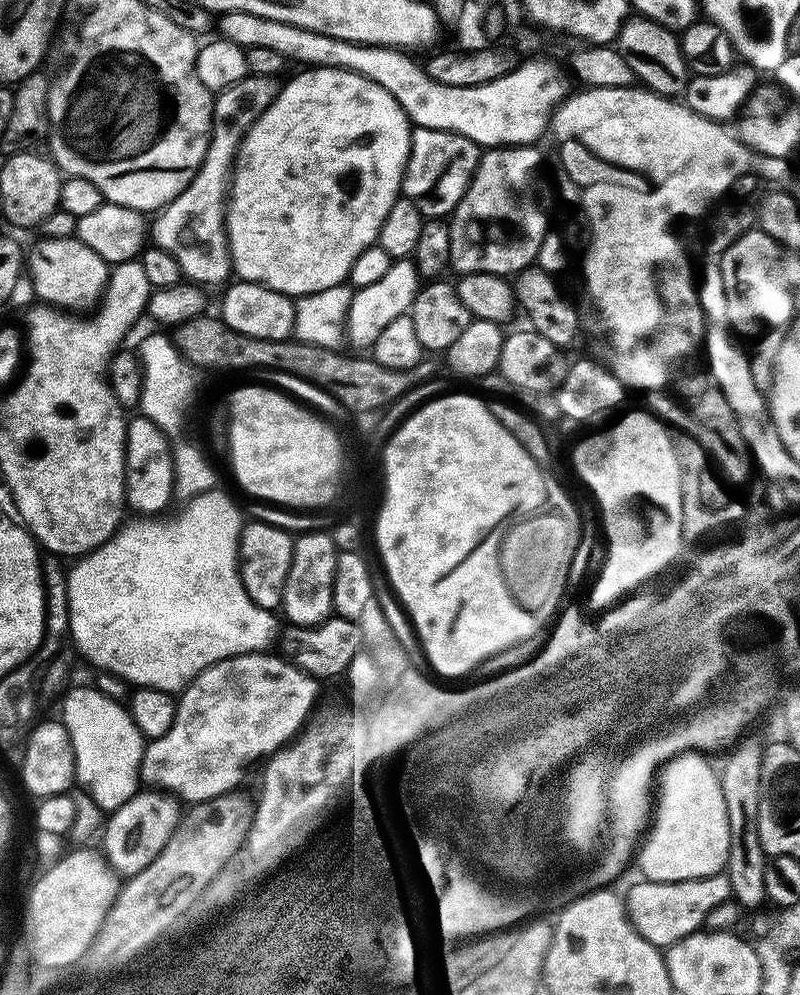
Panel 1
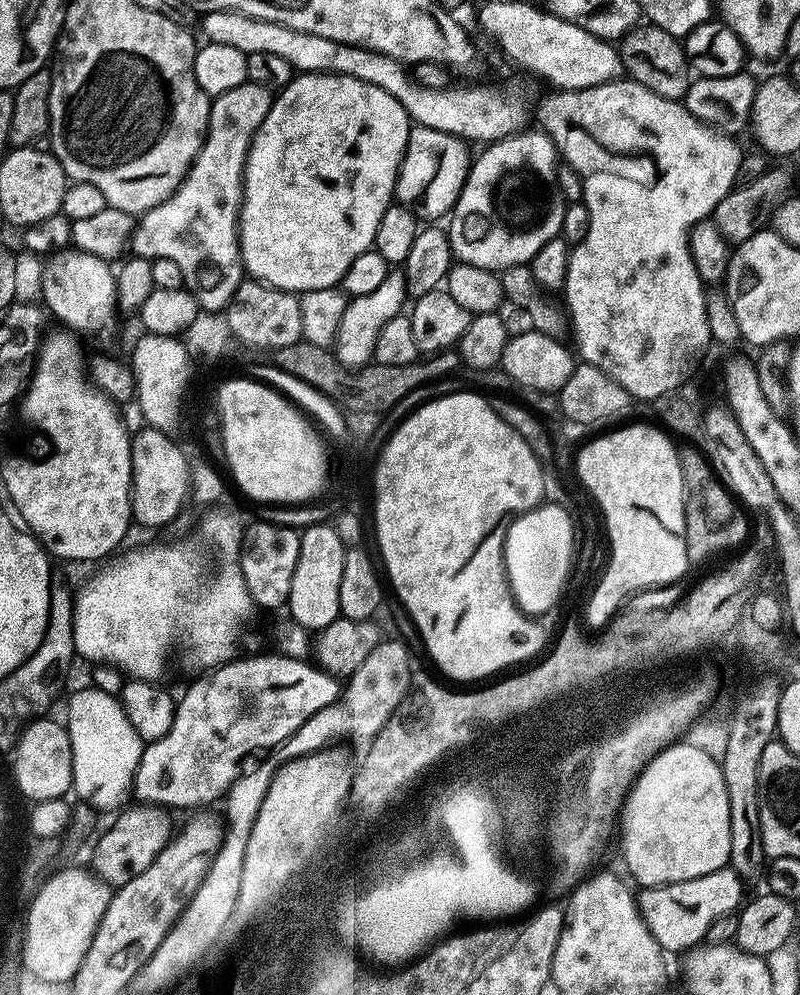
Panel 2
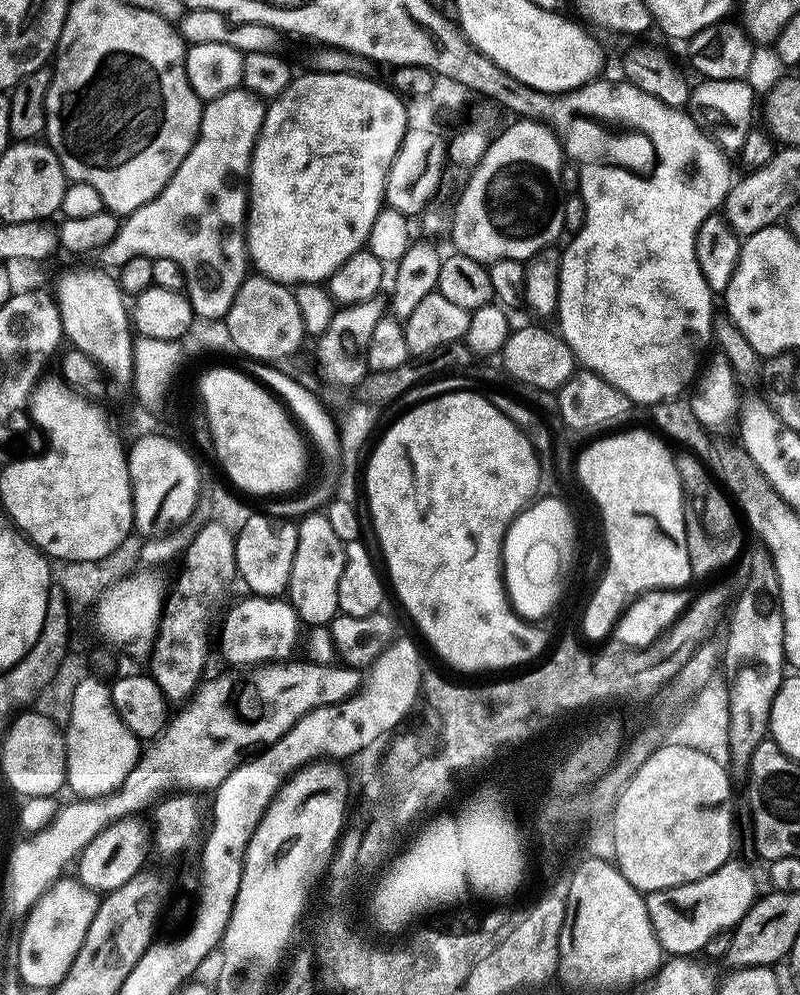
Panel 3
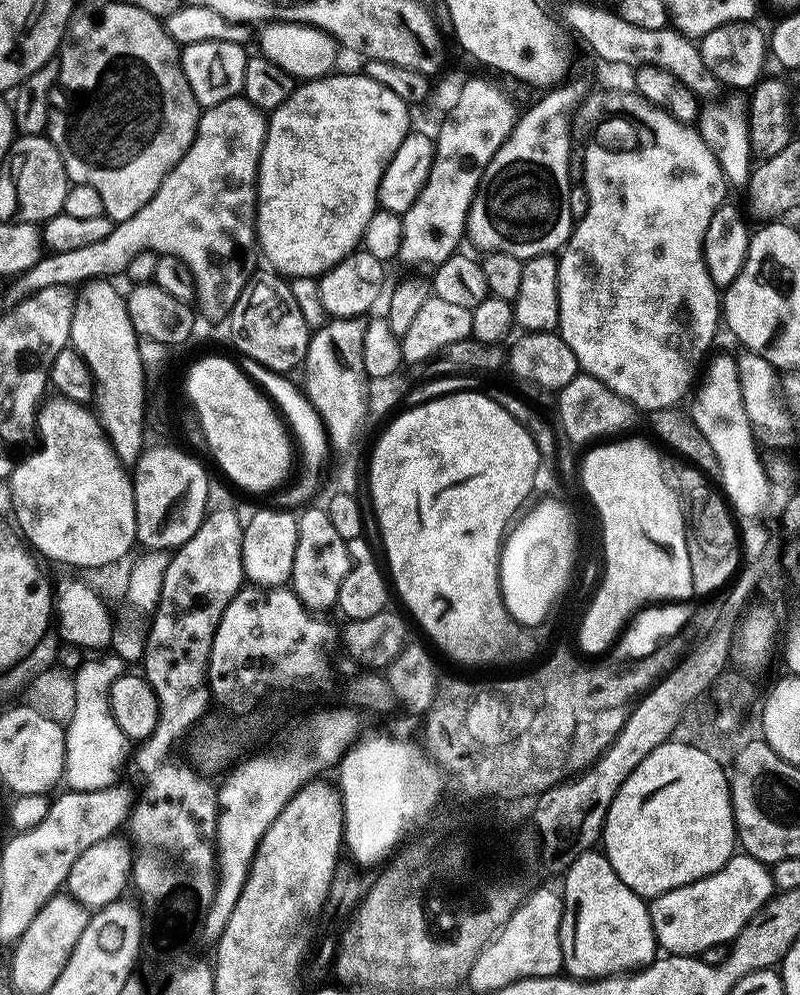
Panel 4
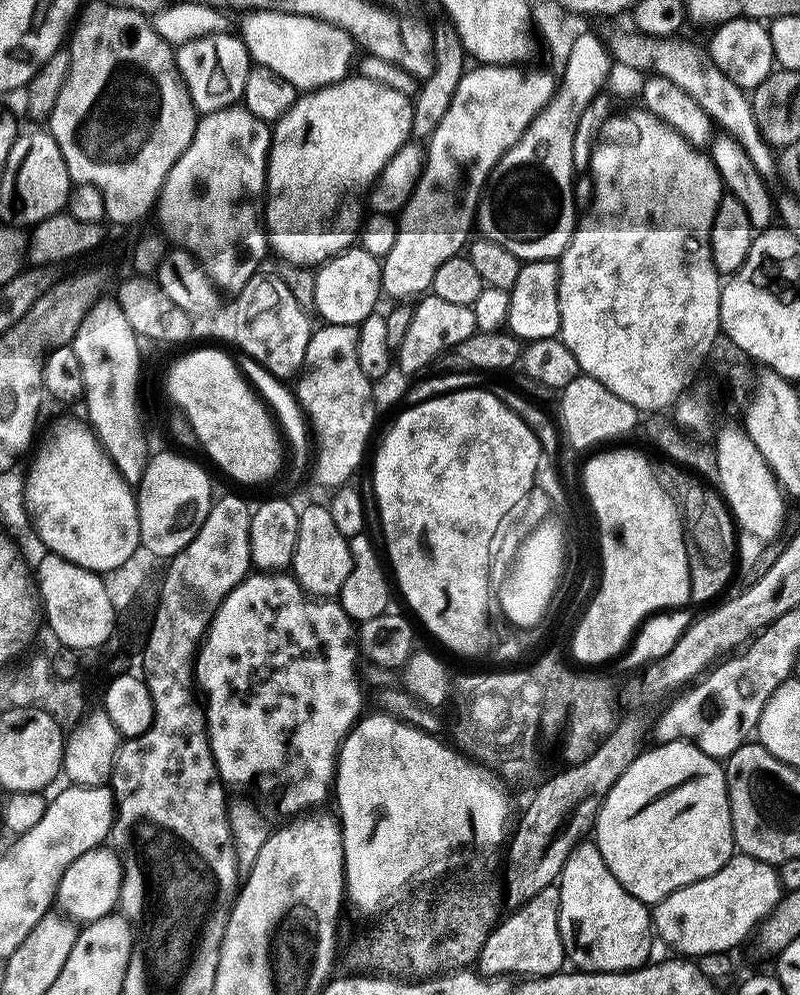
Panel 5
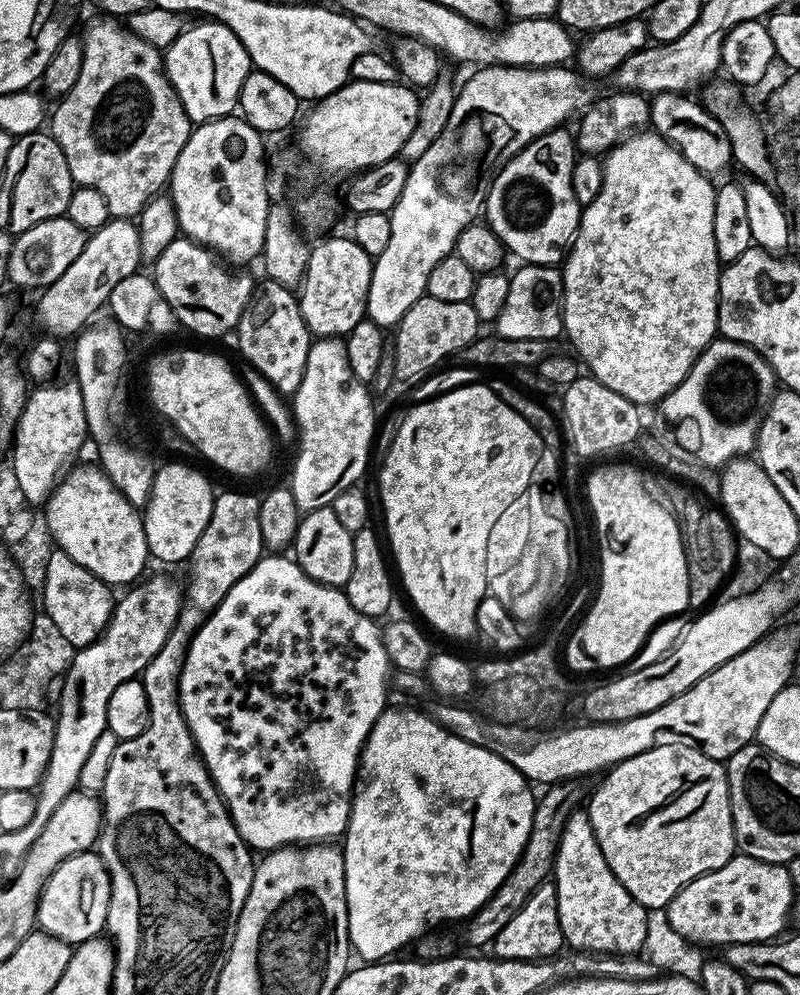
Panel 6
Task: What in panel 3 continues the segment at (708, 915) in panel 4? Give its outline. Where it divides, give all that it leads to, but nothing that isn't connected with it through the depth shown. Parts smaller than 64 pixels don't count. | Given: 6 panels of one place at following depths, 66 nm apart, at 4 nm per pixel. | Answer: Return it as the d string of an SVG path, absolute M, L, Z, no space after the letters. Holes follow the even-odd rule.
M728 859L721 868L714 870L714 874L706 874L706 878L647 893L646 910L650 914L654 934L665 953L676 958L691 957L691 952L703 953L712 938L735 928L750 910L752 903L758 899L756 876L736 859Z

